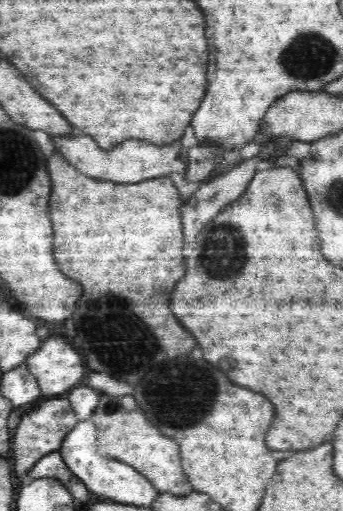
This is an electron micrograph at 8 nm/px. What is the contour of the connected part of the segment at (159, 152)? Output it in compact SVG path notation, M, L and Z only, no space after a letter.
M51 137L55 150L59 151L75 168L83 171L83 174L95 177L98 180L108 180L114 183L138 183L147 179L157 178L171 173L185 172L188 163L182 160L181 141L177 139L167 145L155 145L147 139L126 140L112 147L111 150L103 150L93 137Z

